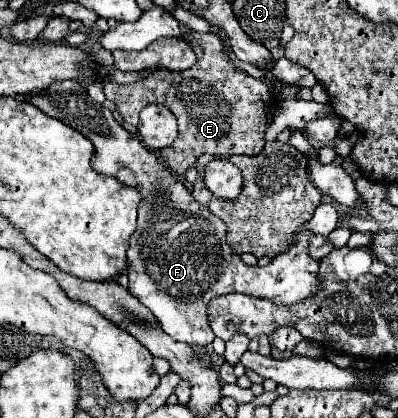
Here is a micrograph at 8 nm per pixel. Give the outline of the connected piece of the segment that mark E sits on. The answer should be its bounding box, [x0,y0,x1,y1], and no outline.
[104,30,274,176]

